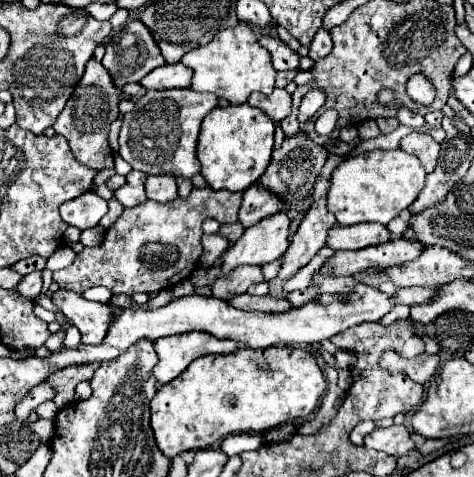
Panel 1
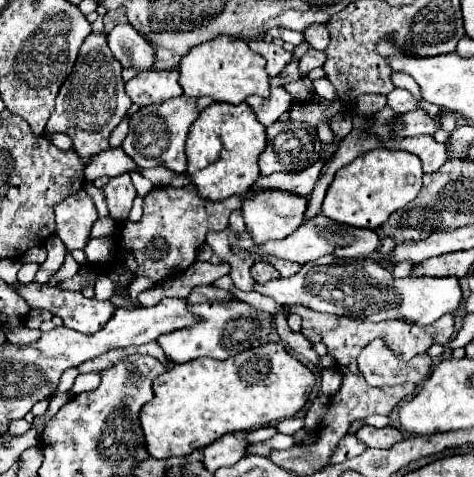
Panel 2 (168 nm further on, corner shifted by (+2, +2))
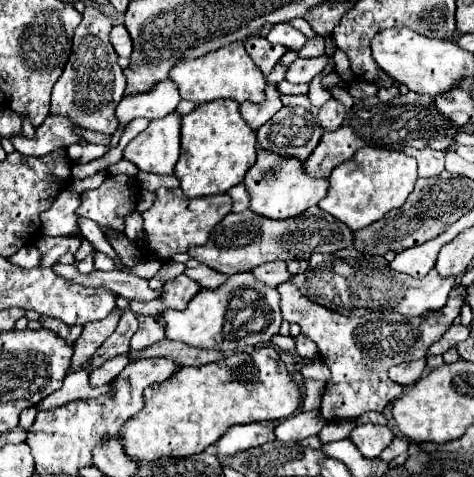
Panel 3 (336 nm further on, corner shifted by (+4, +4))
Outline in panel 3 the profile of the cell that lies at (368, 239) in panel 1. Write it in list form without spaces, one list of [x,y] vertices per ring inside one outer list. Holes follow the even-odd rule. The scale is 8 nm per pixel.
[[[318,205],[308,207],[300,217],[290,221],[272,221],[246,209],[244,213],[228,213],[210,233],[210,239],[202,247],[188,249],[188,255],[214,271],[232,275],[252,271],[266,261],[290,261],[310,259],[312,253],[334,253],[352,243],[352,231],[334,217],[328,217]]]

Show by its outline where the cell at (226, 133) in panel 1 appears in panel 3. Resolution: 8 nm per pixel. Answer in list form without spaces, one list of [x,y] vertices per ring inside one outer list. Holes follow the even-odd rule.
[[[232,99],[200,103],[194,111],[182,115],[180,143],[180,159],[174,167],[174,175],[186,197],[226,193],[244,179],[244,173],[256,161],[256,133],[240,117],[238,103]]]

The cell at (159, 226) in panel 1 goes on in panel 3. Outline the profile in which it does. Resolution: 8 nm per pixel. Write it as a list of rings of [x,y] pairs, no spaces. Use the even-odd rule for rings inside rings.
[[[158,189],[156,203],[152,205],[150,211],[142,215],[150,253],[162,261],[168,261],[174,253],[188,251],[190,245],[204,245],[214,225],[220,223],[230,211],[232,211],[232,199],[226,193],[188,199],[180,189]]]

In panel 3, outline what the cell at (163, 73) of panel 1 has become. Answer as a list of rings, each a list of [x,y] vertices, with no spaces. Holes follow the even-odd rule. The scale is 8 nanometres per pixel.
[[[166,79],[158,83],[152,91],[124,97],[116,107],[116,119],[118,119],[118,125],[126,129],[128,123],[138,117],[146,117],[150,121],[166,117],[176,109],[178,103],[180,103],[178,89],[170,79]]]

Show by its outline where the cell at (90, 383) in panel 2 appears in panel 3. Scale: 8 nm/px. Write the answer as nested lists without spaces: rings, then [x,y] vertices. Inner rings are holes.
[[[128,353],[116,355],[116,357],[104,361],[100,367],[96,367],[96,369],[90,373],[90,385],[92,385],[92,387],[98,387],[98,385],[106,385],[106,383],[114,381],[116,375],[118,375],[128,363],[130,363]]]

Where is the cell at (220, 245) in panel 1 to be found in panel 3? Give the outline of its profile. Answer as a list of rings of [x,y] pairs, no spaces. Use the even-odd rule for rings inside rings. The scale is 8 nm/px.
[[[240,183],[240,185],[232,187],[232,189],[228,189],[228,195],[234,199],[234,211],[238,211],[238,209],[244,211],[244,209],[248,207],[250,197],[248,197],[248,191],[246,191],[244,183]]]

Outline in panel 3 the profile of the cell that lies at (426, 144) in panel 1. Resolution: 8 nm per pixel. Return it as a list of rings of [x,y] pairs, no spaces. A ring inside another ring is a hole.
[[[408,149],[408,155],[418,161],[418,175],[420,177],[434,177],[444,171],[444,153],[426,149]]]

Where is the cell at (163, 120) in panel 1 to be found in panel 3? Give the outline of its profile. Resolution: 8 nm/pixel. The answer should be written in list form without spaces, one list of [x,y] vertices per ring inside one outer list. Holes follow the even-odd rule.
[[[174,111],[164,119],[150,121],[148,129],[136,135],[124,149],[124,159],[140,171],[172,175],[180,153],[180,115]]]

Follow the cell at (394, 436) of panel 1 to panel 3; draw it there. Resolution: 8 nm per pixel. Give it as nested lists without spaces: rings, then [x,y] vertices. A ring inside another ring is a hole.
[[[358,425],[350,433],[350,441],[364,457],[378,457],[392,443],[392,437],[390,427],[384,425]]]

